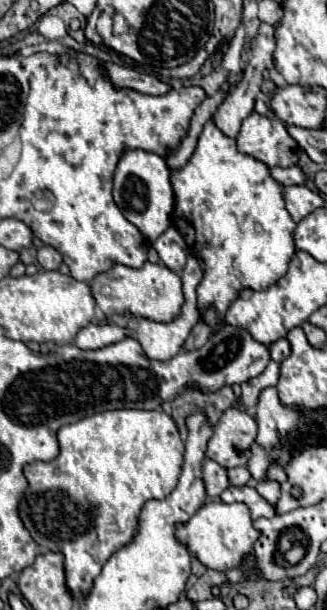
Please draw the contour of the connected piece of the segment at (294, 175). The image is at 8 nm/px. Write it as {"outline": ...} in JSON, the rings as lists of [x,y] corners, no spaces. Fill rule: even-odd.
{"outline":[[[276,166],[270,170],[272,170],[272,178],[276,178],[276,182],[280,182],[282,186],[300,186],[306,182],[306,176],[300,166],[290,166],[290,168]]]}

